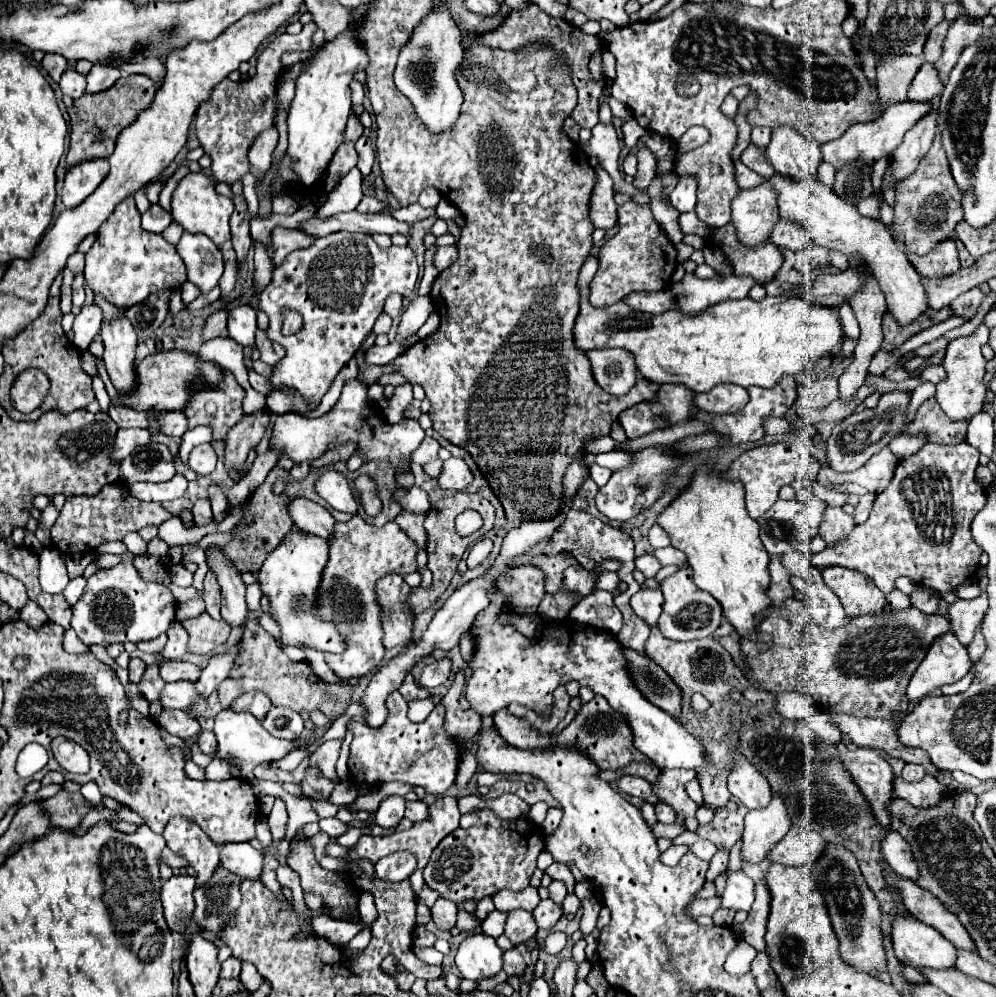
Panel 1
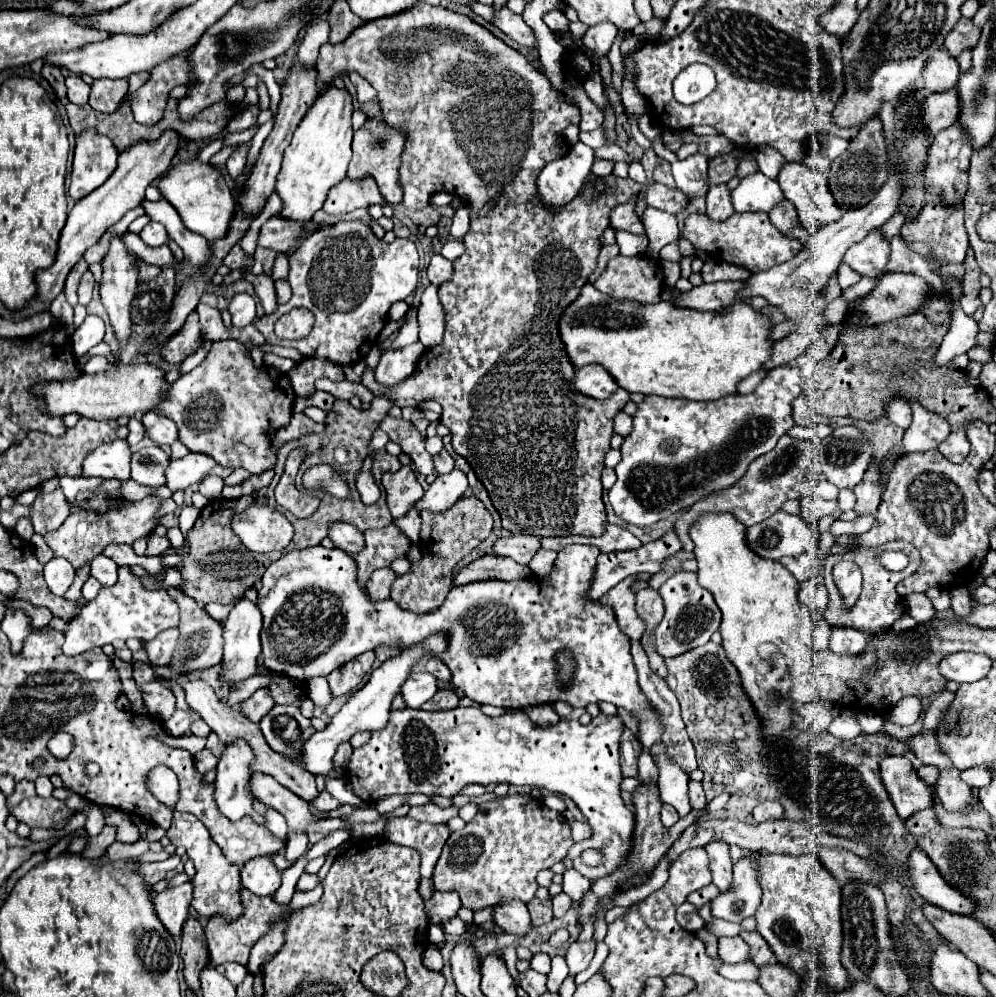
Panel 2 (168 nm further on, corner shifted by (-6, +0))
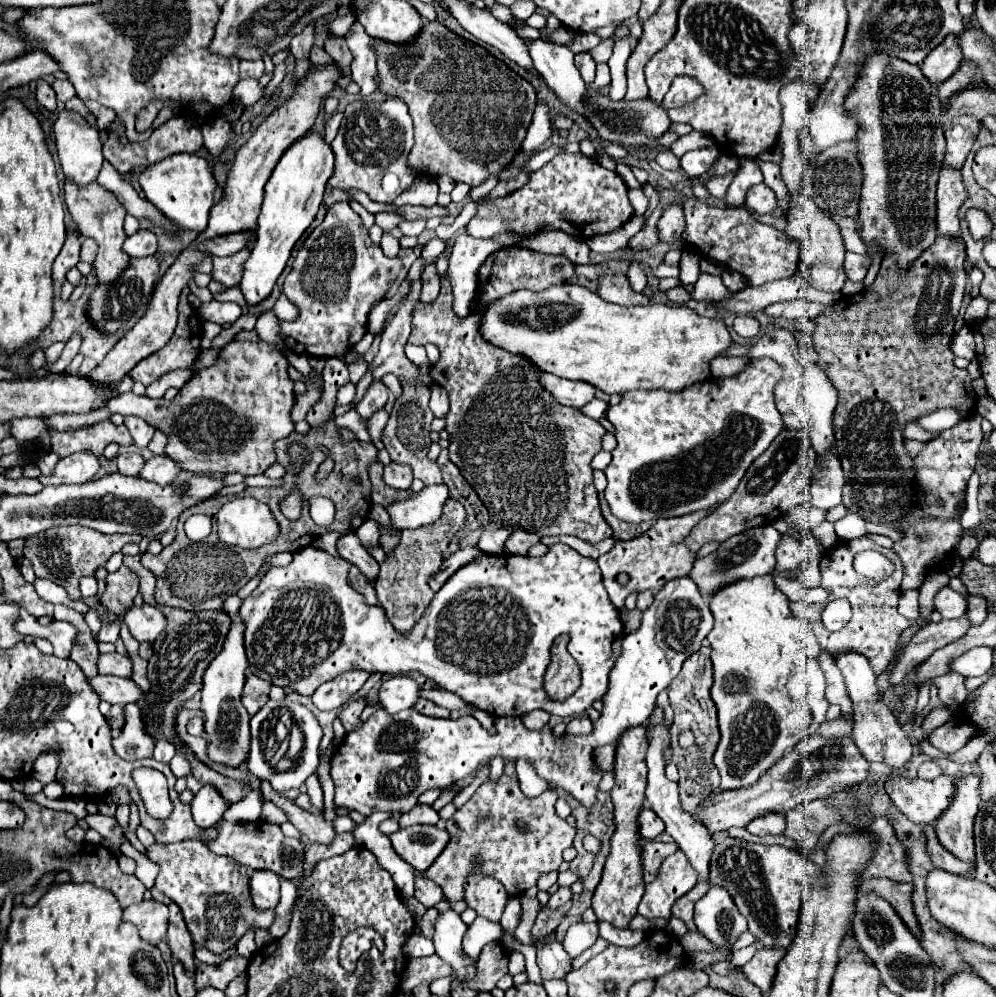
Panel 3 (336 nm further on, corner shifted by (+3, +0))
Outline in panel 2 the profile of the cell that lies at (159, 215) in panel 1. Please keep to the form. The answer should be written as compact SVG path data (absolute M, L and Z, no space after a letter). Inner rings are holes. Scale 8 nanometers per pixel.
M148 222L144 226L144 230L140 232L142 240L148 244L148 246L160 246L168 240L168 234L166 234L166 228L158 222Z

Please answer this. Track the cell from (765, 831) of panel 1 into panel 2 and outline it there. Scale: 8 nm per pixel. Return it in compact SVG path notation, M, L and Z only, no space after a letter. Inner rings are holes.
M750 850L748 856L734 864L734 884L732 890L716 896L712 900L712 916L740 922L746 916L752 916L760 906L760 858L762 850Z

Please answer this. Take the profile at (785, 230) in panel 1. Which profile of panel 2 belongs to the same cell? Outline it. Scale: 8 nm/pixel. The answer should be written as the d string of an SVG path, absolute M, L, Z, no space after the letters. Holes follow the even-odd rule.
M782 200L776 208L772 208L768 212L770 216L770 222L782 232L782 234L788 234L792 228L798 228L800 226L800 220L796 220L796 208L790 200Z

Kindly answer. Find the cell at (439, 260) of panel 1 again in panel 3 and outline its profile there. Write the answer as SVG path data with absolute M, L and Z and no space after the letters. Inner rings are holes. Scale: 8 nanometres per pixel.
M429 264L423 272L423 290L421 290L421 302L431 304L439 294L439 276L435 270L435 264Z

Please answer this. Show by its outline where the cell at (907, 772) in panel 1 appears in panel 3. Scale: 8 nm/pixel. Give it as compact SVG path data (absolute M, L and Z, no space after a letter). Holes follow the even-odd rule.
M927 760L927 762L923 762L923 764L919 766L919 772L917 772L917 776L919 776L921 780L937 778L937 776L941 776L941 774L943 774L941 766L937 766L933 760Z

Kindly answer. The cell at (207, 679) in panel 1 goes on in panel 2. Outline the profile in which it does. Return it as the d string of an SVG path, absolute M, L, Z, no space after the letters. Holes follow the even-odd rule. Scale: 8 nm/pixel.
M188 708L186 712L176 710L176 712L172 714L172 718L168 718L168 722L164 722L164 728L166 728L166 732L170 732L172 736L182 736L196 718L200 720L198 712L192 712L192 708Z

